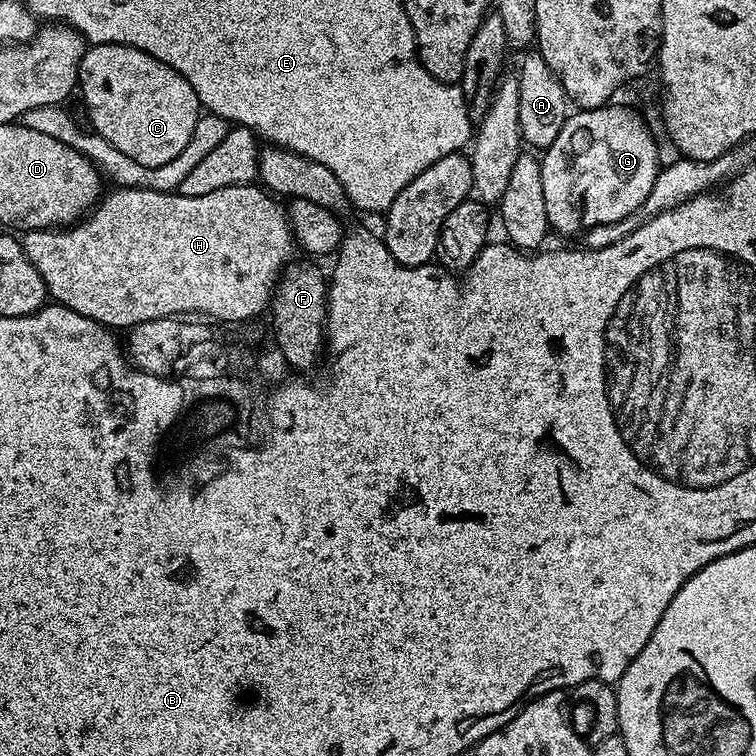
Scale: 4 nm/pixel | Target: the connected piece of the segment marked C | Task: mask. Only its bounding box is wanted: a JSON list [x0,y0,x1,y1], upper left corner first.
[78,44,202,168]

